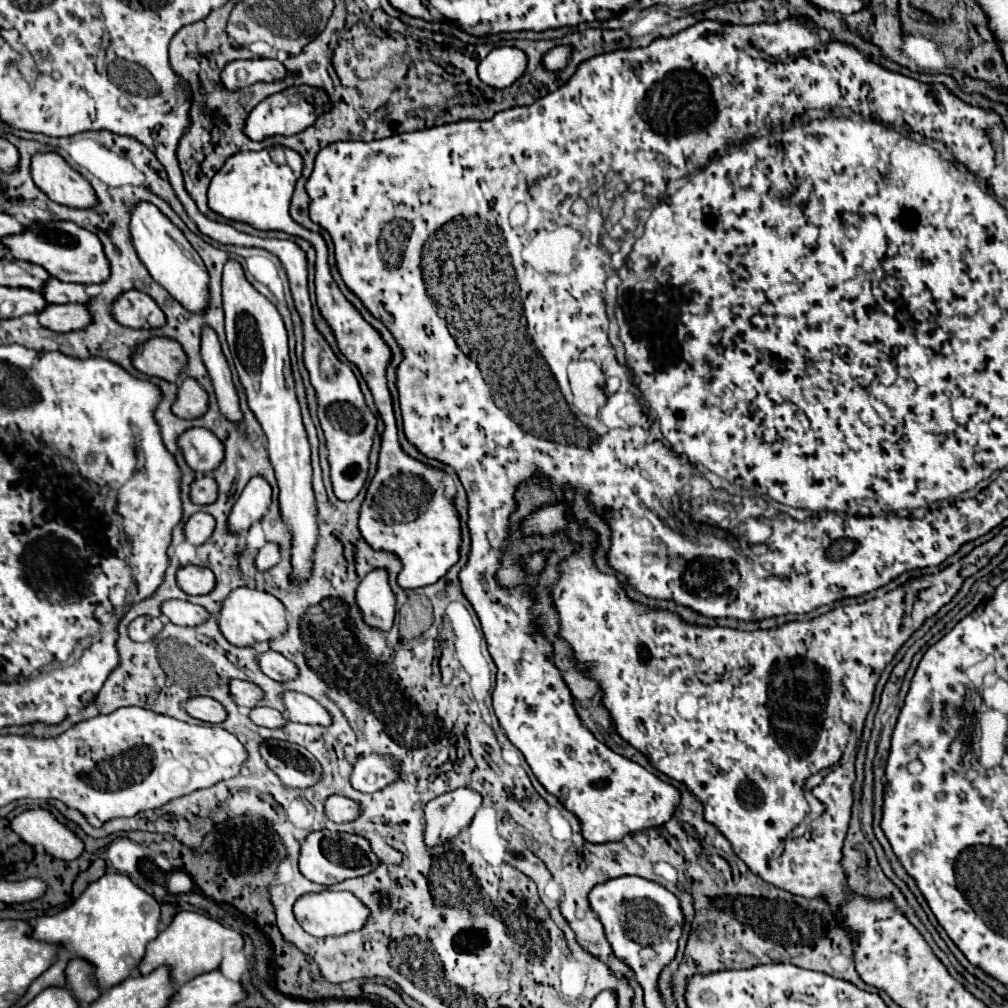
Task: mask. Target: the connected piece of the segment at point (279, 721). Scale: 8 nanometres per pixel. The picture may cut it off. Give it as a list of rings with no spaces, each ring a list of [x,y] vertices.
[[[257,706],[251,710],[251,720],[257,726],[265,726],[265,728],[283,728],[289,720],[275,708],[267,708],[267,706]]]

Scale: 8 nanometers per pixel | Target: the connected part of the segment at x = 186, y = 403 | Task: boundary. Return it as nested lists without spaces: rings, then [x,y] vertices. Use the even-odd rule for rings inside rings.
[[[185,378],[179,384],[179,394],[177,394],[177,400],[173,404],[173,412],[179,418],[195,420],[195,418],[201,418],[207,410],[209,410],[207,392],[193,378]]]

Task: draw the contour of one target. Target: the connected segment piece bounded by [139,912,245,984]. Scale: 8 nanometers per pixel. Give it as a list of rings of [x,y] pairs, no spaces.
[[[179,912],[173,918],[173,922],[167,926],[167,930],[163,930],[153,942],[147,944],[147,954],[141,960],[139,970],[141,974],[149,974],[155,968],[167,964],[173,970],[173,980],[177,984],[185,984],[195,976],[201,976],[219,968],[223,960],[223,942],[229,942],[231,950],[243,950],[245,946],[245,940],[237,930],[227,928],[217,920],[197,912]]]

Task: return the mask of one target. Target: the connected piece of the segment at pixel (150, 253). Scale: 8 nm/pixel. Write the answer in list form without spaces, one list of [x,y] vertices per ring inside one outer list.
[[[141,200],[133,206],[129,230],[131,230],[131,238],[133,238],[133,246],[137,250],[137,256],[149,270],[151,278],[155,282],[159,282],[187,310],[203,312],[209,302],[209,292],[207,292],[209,274],[207,274],[203,260],[193,250],[193,246],[187,242],[183,232],[155,204],[149,204],[145,200]]]

